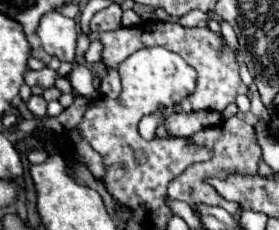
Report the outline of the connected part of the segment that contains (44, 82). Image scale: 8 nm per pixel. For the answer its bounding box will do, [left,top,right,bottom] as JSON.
[25,68,57,88]

